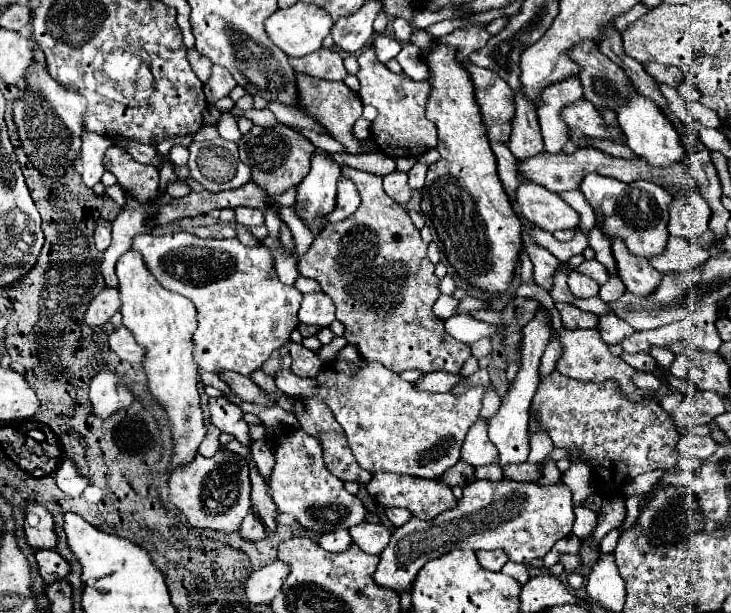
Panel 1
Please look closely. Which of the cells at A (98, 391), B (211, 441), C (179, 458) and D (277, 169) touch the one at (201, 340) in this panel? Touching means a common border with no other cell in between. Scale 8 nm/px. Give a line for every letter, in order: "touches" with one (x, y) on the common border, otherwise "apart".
A: apart
B: apart
C: touches (177, 293)
D: apart

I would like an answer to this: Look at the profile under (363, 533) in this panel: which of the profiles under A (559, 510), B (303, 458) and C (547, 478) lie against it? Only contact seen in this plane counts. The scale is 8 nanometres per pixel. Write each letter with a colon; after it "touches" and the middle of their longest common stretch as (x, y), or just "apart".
A: touches (387, 544)
B: touches (356, 525)
C: apart

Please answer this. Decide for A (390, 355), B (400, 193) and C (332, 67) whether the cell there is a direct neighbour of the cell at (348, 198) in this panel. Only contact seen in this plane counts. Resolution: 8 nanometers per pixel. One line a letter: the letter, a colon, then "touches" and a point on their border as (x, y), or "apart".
A: touches (357, 206)
B: apart
C: apart

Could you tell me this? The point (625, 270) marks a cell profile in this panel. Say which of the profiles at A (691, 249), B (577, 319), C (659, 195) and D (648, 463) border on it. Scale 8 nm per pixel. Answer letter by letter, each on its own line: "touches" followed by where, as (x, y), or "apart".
A: touches (653, 266)
B: apart
C: touches (626, 245)
D: apart

